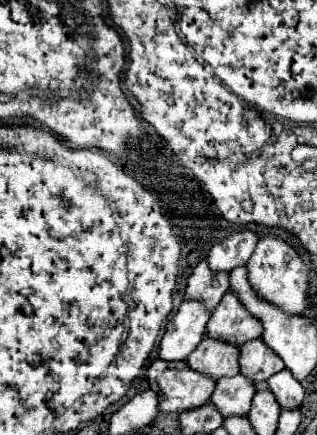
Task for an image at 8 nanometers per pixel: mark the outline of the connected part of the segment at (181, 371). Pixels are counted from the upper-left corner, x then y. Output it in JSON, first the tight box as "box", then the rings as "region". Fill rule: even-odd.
{"box":[148,359,216,413],"region":[[[156,359],[150,365],[148,381],[150,381],[150,387],[156,393],[160,393],[160,411],[164,411],[164,413],[180,413],[184,409],[192,409],[192,407],[204,405],[210,399],[212,389],[216,385],[216,381],[212,377],[206,377],[204,373],[198,373],[198,371],[190,369],[186,361],[168,363],[164,359]]]}

